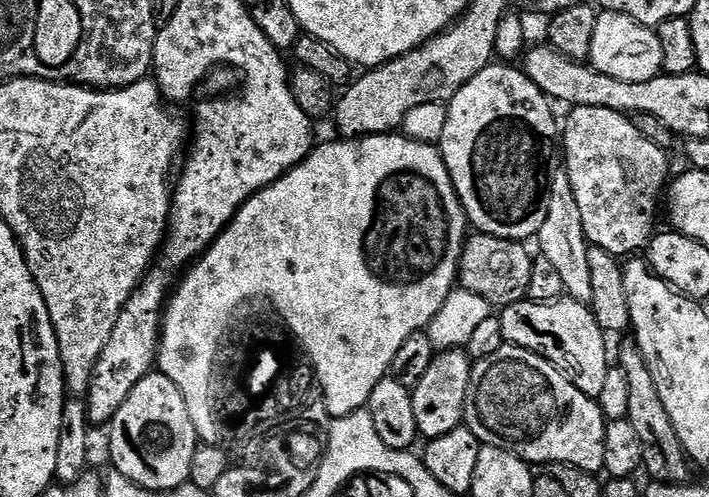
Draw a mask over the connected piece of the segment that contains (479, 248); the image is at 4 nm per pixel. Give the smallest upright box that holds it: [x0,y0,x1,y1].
[459,232,534,310]

